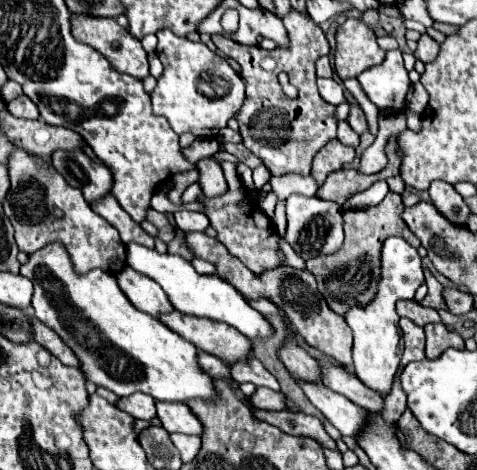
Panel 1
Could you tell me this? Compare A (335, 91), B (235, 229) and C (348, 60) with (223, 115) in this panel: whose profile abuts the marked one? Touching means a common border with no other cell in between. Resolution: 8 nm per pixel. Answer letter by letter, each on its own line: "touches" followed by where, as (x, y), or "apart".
A: apart
B: apart
C: apart

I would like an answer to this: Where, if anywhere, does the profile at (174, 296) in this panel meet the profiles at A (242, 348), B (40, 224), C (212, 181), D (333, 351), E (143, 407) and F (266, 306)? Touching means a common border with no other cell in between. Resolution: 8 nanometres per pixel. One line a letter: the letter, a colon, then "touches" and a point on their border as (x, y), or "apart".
A: touches (215, 320)
B: touches (125, 255)
C: apart
D: touches (232, 285)
E: apart
F: touches (253, 307)

